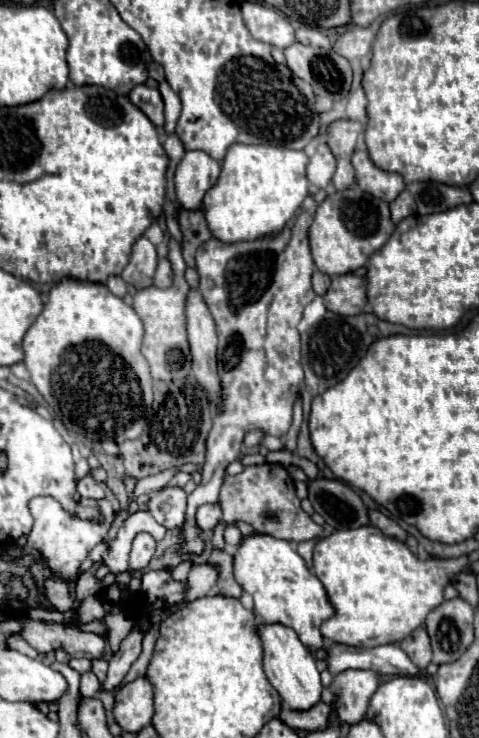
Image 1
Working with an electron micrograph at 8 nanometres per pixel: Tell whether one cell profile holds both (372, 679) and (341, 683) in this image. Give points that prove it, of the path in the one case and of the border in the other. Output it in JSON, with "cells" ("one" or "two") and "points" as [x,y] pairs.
{"cells":"one","points":[[342,682]]}

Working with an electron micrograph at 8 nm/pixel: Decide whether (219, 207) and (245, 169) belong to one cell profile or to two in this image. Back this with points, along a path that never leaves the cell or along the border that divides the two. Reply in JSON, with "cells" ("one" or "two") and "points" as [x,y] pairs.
{"cells":"one","points":[[221,209]]}

